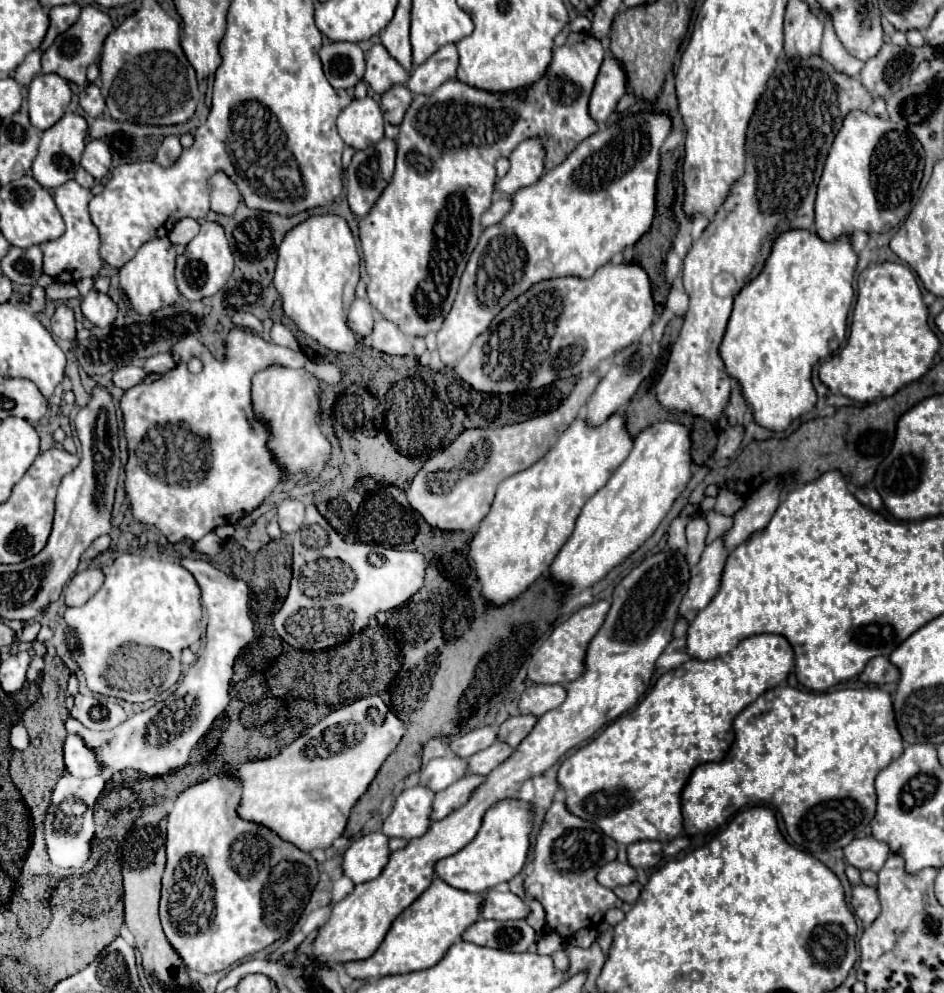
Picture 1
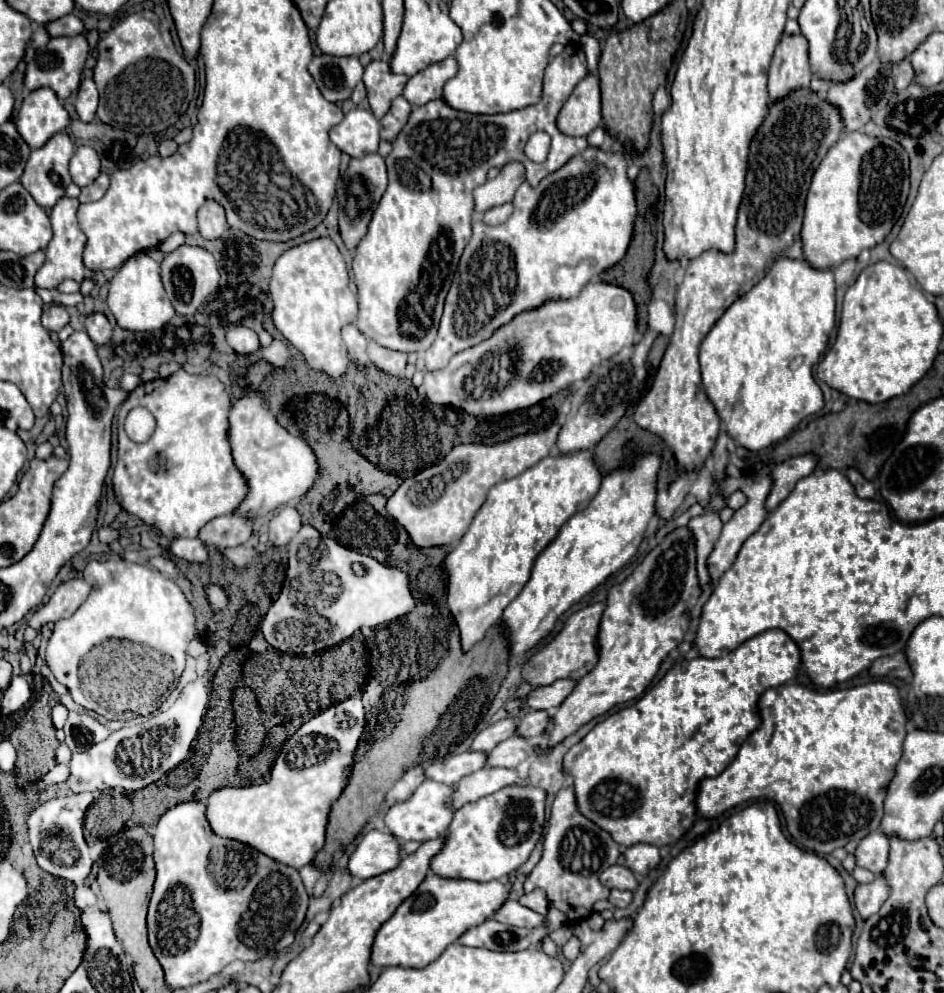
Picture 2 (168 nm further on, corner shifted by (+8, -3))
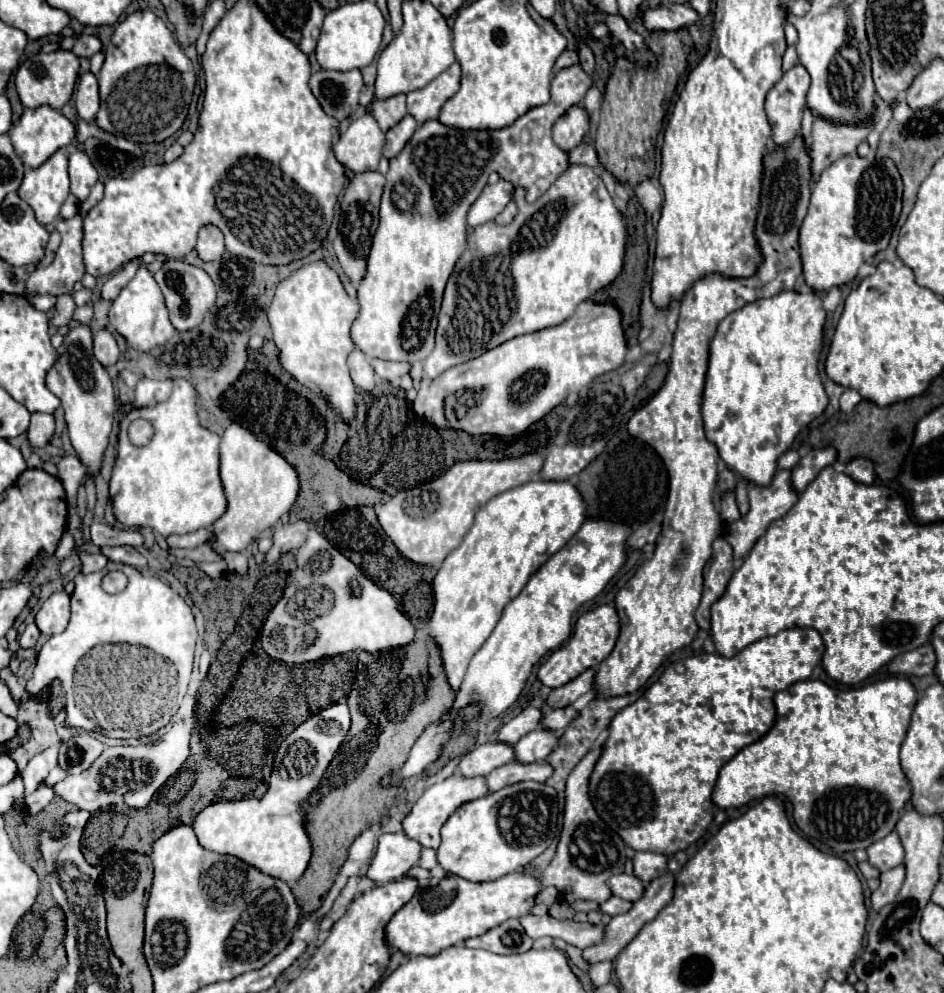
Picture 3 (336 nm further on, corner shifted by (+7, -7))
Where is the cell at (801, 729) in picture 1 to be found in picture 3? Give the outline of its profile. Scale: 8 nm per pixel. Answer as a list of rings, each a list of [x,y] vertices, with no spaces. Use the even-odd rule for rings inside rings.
[[[888,678],[848,690],[832,688],[820,680],[802,680],[778,692],[774,702],[776,724],[768,736],[740,750],[720,770],[712,794],[716,806],[740,808],[764,796],[786,796],[794,806],[798,828],[808,838],[816,838],[840,854],[868,848],[872,842],[888,836],[912,796],[912,786],[900,766],[900,746],[916,706],[916,688],[912,682],[908,678]]]

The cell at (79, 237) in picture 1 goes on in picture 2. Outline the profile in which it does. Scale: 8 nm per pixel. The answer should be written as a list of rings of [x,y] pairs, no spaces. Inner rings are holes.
[[[61,196],[49,212],[51,224],[53,224],[53,240],[49,242],[49,246],[45,250],[43,266],[35,274],[35,286],[39,286],[39,288],[57,288],[65,278],[83,282],[83,280],[89,280],[95,276],[95,272],[83,264],[83,248],[87,244],[87,236],[81,232],[81,228],[77,224],[77,206],[79,206],[77,198]]]

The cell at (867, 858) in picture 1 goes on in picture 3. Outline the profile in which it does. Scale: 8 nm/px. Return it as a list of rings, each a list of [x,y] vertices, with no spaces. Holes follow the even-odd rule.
[[[896,832],[888,834],[880,842],[874,842],[866,852],[868,852],[868,862],[872,866],[880,868],[882,872],[902,864],[902,860],[904,860],[904,848],[902,848],[900,836]]]

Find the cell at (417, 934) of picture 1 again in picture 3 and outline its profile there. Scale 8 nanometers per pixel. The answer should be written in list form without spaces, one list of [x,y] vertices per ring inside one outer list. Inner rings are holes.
[[[524,872],[506,874],[506,876],[502,876],[498,880],[490,880],[490,882],[470,882],[460,876],[452,876],[452,874],[446,878],[430,878],[426,884],[422,884],[416,890],[418,894],[414,894],[414,898],[406,906],[402,906],[394,914],[394,918],[388,922],[388,926],[386,926],[388,946],[392,950],[400,950],[410,956],[438,954],[440,950],[454,946],[458,942],[464,942],[466,938],[476,938],[476,936],[488,932],[490,928],[506,922],[508,918],[522,918],[522,916],[530,914],[536,894],[542,892],[542,888],[544,886],[540,884],[538,878],[534,878],[532,874],[524,874]]]

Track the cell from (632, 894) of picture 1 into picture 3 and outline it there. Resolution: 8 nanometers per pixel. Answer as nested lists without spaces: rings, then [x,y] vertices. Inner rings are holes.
[[[612,896],[612,898],[608,898],[606,902],[602,902],[598,908],[600,908],[600,912],[602,912],[602,914],[618,916],[618,914],[624,914],[624,912],[628,912],[628,910],[632,908],[632,902],[628,902],[628,900],[622,900],[622,898],[618,898],[618,896]]]

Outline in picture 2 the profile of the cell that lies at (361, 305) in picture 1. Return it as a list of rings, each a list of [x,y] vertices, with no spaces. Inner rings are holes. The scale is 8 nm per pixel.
[[[347,324],[343,328],[343,340],[347,344],[347,350],[349,350],[349,358],[351,360],[357,360],[359,364],[367,364],[367,336],[363,332],[359,332],[359,328],[355,324]]]

